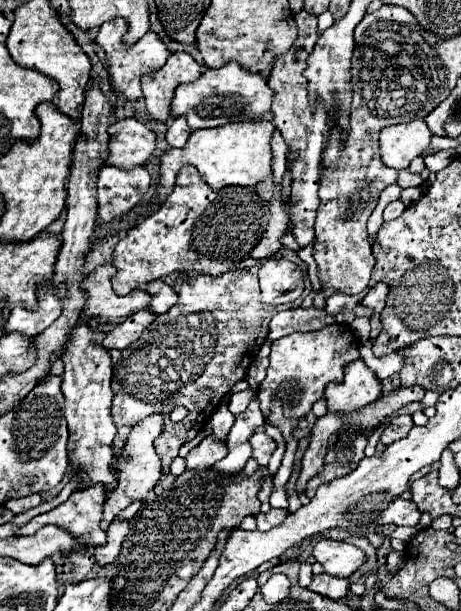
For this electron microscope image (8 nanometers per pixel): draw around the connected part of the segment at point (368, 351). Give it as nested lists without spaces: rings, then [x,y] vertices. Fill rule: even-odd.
[[[370,342],[360,344],[360,356],[368,364],[368,368],[372,368],[376,372],[376,376],[380,380],[396,376],[404,366],[404,356],[400,352],[392,352],[392,354],[386,354],[382,358],[376,358],[372,354],[372,344]]]

